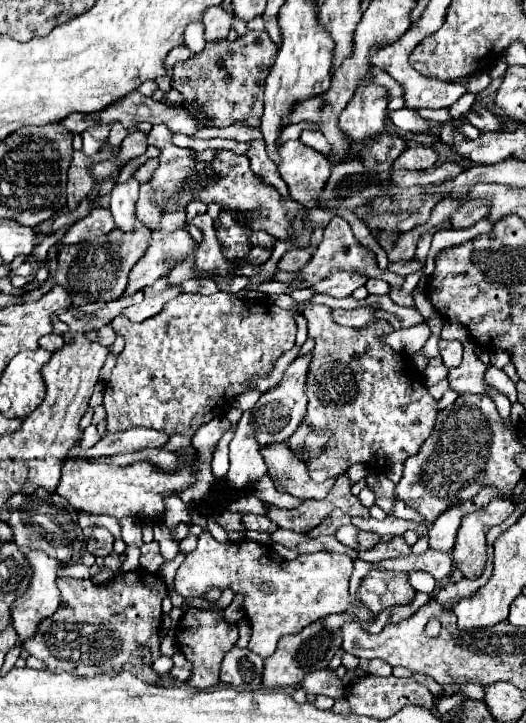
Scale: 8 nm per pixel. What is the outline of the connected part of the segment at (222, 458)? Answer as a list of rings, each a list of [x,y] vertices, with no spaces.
[[[232,425],[220,439],[220,443],[216,445],[216,451],[214,451],[214,459],[212,459],[212,473],[214,477],[224,477],[228,473],[228,443],[232,439],[235,431],[236,425]]]

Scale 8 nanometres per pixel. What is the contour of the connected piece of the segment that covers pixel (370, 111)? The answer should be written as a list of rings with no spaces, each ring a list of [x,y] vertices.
[[[372,71],[366,81],[358,85],[352,101],[340,115],[340,129],[352,143],[364,143],[384,131],[384,119],[388,115],[388,89],[372,81]]]

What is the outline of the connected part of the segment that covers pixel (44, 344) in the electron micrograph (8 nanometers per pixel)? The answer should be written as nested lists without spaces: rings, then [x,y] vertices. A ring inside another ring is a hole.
[[[50,333],[50,335],[46,335],[46,337],[42,337],[40,341],[40,347],[42,349],[48,349],[48,351],[58,351],[58,349],[62,349],[62,345],[64,345],[64,339],[60,337],[60,335],[56,335],[56,333]]]

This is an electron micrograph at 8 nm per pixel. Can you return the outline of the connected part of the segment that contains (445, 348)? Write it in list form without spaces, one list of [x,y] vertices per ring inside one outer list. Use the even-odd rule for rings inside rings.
[[[440,339],[438,345],[440,345],[440,353],[444,353],[442,359],[446,367],[458,367],[462,363],[462,343],[460,341]]]

